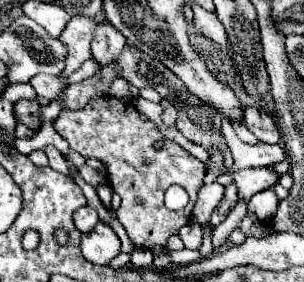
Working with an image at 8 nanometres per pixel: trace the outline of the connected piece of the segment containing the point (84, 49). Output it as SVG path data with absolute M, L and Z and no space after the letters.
M71 17L65 31L61 33L59 41L67 47L67 61L61 75L69 75L77 71L87 59L91 59L91 39L95 35L95 27L105 19L91 19L91 17Z

